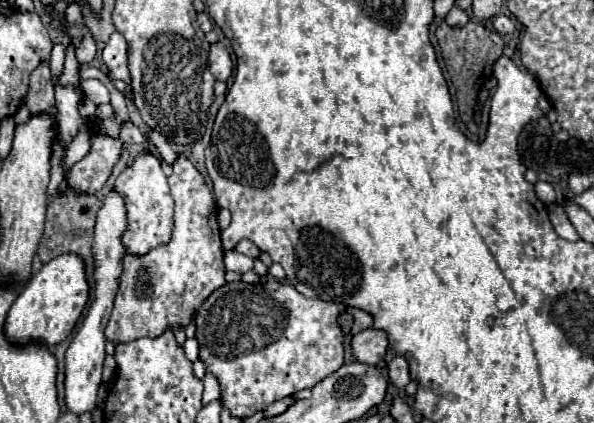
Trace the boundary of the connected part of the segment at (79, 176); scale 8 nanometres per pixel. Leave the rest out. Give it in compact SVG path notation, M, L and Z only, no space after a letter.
M90 131L90 153L74 163L66 173L68 189L74 193L96 195L106 185L114 165L118 163L122 147L122 141L98 131Z

